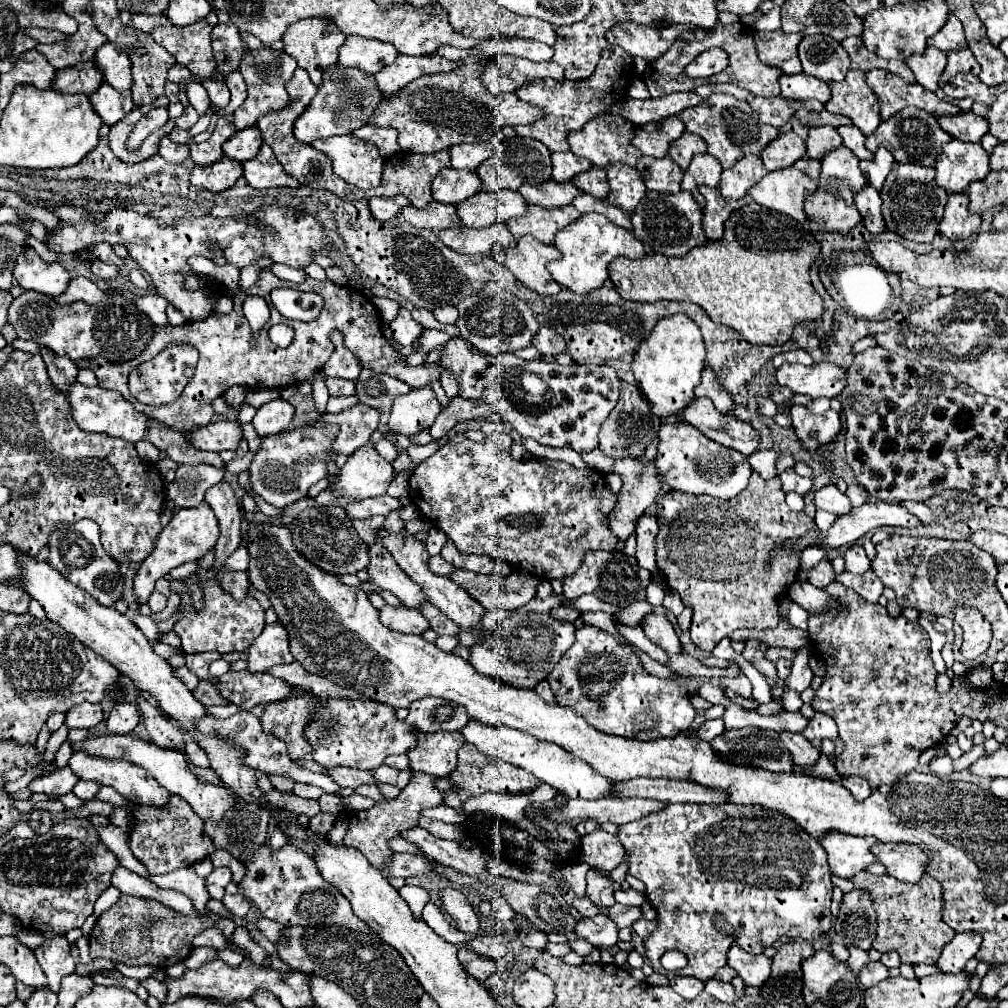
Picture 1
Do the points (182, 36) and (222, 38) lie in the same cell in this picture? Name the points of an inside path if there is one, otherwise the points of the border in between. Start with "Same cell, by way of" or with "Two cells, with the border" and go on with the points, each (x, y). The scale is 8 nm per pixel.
Two cells, with the border (212, 27), (211, 39), (214, 58), (216, 59), (218, 72), (222, 74), (223, 77)

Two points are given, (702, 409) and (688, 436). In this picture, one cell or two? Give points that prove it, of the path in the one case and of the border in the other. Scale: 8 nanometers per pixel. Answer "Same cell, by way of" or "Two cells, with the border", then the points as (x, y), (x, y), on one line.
Two cells, with the border (676, 418), (689, 423), (689, 425), (693, 425), (695, 429), (701, 431), (711, 441), (716, 441), (719, 445), (724, 445), (741, 453)

